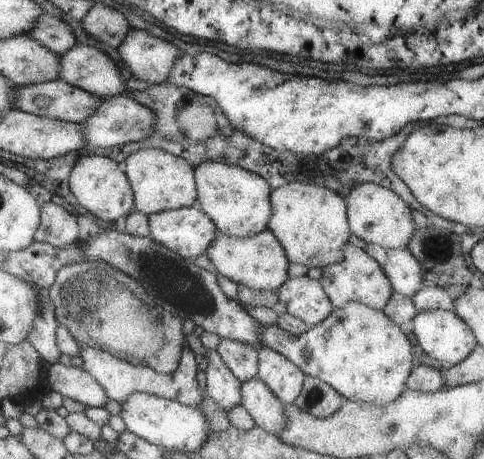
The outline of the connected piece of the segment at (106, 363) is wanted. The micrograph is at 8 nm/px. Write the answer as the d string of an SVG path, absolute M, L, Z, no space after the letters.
M186 335L184 336L184 345L178 368L176 368L174 373L168 375L157 373L155 369L145 366L130 364L128 361L123 361L113 353L108 352L107 349L82 345L80 357L83 360L83 368L100 382L104 390L109 394L109 397L114 402L118 402L118 404L124 402L129 395L135 394L136 392L148 393L150 396L154 395L165 398L166 400L173 400L188 407L196 407L202 402L202 392L200 392L198 382L194 378L196 370L198 370L196 367L198 359L188 347Z

